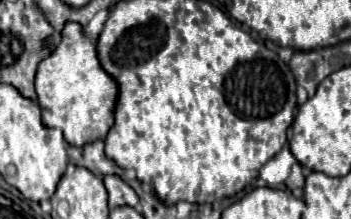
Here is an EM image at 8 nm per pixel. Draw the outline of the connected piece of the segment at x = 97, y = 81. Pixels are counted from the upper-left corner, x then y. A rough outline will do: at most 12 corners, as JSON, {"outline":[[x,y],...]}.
{"outline":[[67,21],[39,63],[43,123],[69,145],[107,137],[117,81]]}

